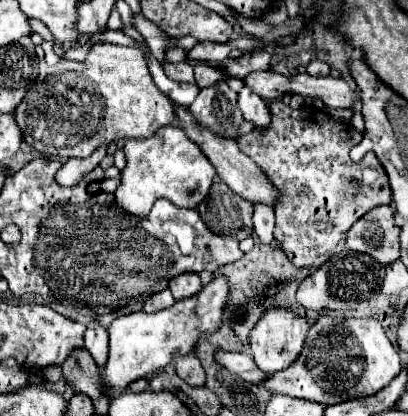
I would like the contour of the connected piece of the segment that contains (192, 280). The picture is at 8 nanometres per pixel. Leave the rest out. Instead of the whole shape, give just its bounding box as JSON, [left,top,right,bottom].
[169,273,201,299]

